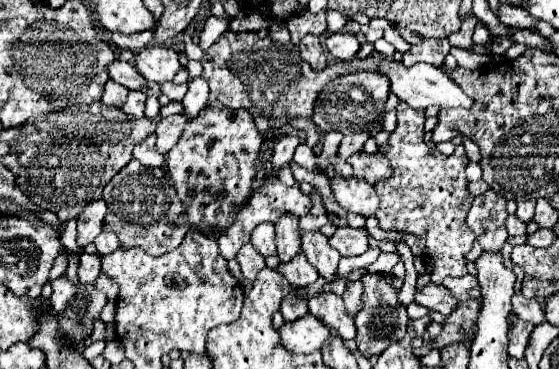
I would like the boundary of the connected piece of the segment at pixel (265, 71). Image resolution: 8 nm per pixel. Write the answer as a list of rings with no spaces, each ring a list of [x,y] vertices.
[[[226,30],[200,58],[204,70],[202,76],[210,86],[208,102],[222,102],[228,108],[246,108],[254,114],[256,128],[260,132],[272,128],[278,130],[288,124],[288,118],[310,118],[318,92],[330,80],[340,74],[356,70],[376,70],[380,58],[370,56],[366,60],[352,60],[342,64],[328,64],[324,72],[312,72],[308,62],[300,60],[298,48],[288,44],[274,44],[270,38],[258,38],[256,32],[232,32]]]

